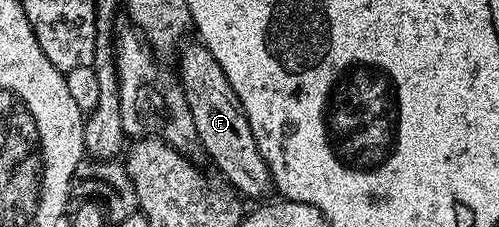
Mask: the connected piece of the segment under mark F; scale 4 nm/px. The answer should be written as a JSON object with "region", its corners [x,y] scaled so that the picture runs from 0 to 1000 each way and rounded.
{"region":[[[371,194],[359,220],[363,233],[357,352],[369,392],[381,507],[389,507],[399,652],[417,670],[419,700],[433,722],[435,744],[453,780],[449,789],[455,811],[471,833],[483,872],[535,872],[535,850],[543,855],[549,833],[541,736],[525,700],[525,665],[517,665],[517,630],[509,612],[509,577],[501,577],[493,489],[469,383],[461,383],[461,348],[453,348],[453,313],[445,313],[437,260],[421,242],[409,194],[391,194]]]}

